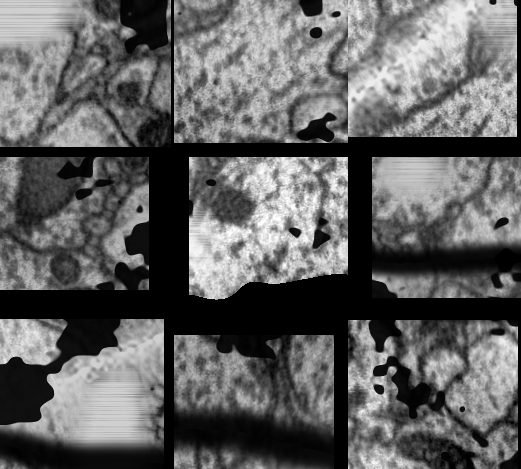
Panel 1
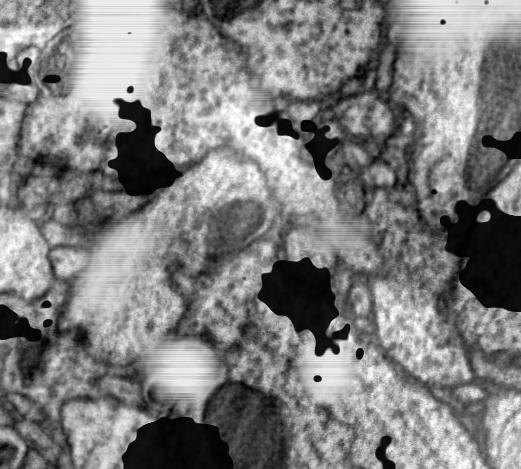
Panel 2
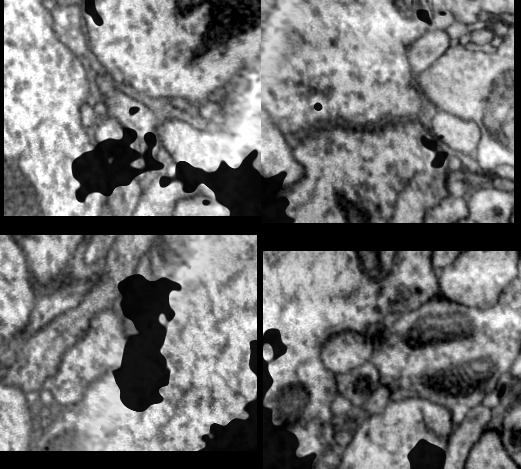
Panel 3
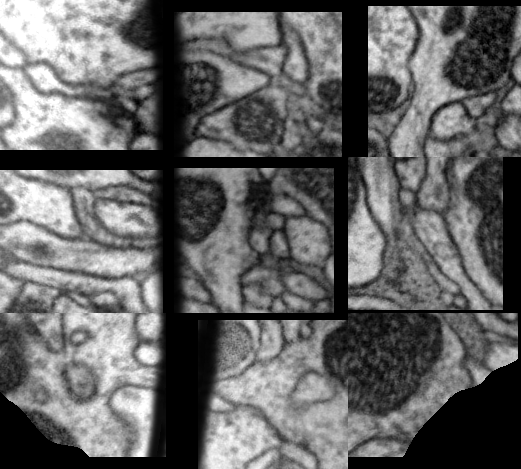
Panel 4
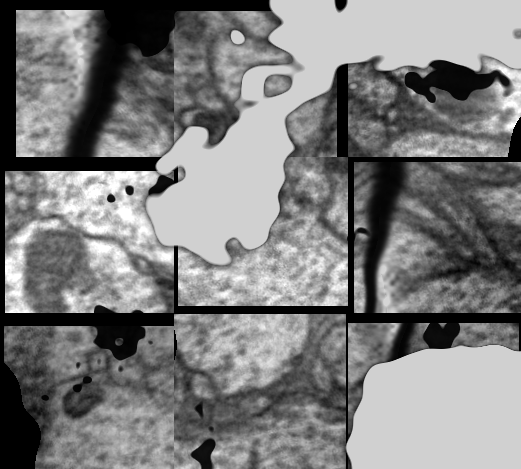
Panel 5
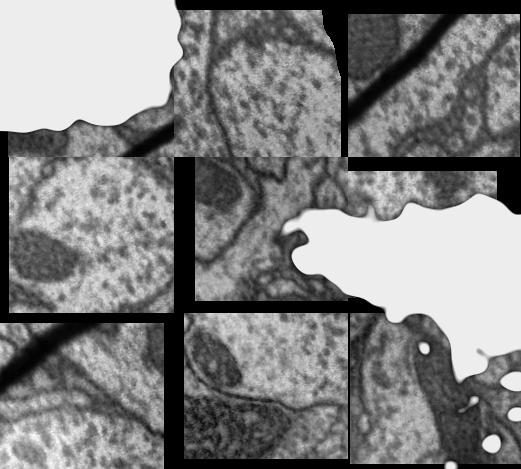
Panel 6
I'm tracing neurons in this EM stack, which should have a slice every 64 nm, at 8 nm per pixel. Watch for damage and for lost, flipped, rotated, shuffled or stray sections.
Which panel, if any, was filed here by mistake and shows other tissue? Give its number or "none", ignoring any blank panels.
4

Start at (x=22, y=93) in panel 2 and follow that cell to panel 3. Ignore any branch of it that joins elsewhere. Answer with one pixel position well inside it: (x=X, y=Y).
(x=432, y=45)

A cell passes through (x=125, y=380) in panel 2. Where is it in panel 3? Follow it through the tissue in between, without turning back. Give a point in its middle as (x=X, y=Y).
(x=377, y=403)

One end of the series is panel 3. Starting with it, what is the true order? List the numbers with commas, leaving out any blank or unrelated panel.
3, 5, 1, 6, 2

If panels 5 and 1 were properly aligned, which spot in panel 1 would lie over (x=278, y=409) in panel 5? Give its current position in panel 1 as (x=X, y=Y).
(x=259, y=369)

